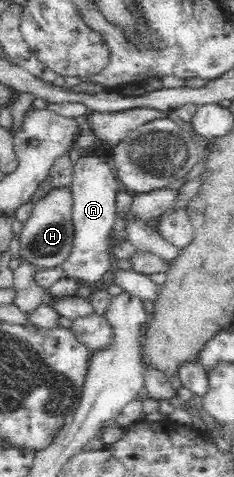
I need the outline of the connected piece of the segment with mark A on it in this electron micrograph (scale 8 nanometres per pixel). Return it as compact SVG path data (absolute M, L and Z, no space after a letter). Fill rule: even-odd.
M90 149L88 154L81 154L72 165L70 188L73 195L74 245L68 259L60 266L65 271L65 277L93 286L114 267L111 232L116 219L116 194L122 189L122 184L112 168L111 160L94 155L93 149Z

